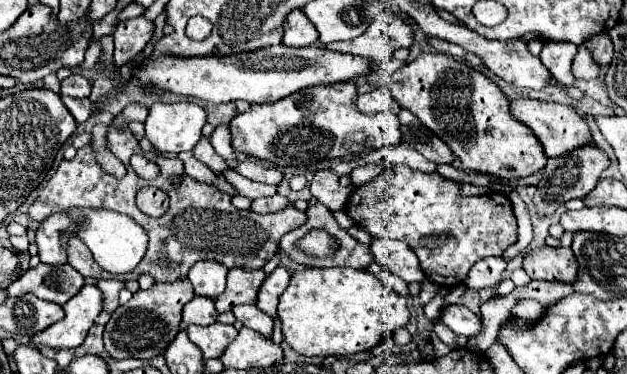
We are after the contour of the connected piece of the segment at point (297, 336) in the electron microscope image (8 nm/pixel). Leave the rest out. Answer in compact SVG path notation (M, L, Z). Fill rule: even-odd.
M300 269L292 273L290 285L280 295L278 303L278 317L282 319L282 333L284 339L292 345L294 351L302 355L338 355L338 357L352 357L356 353L370 351L378 341L392 337L394 329L408 323L410 313L406 309L406 299L396 291L384 287L374 275L368 271L358 269Z

